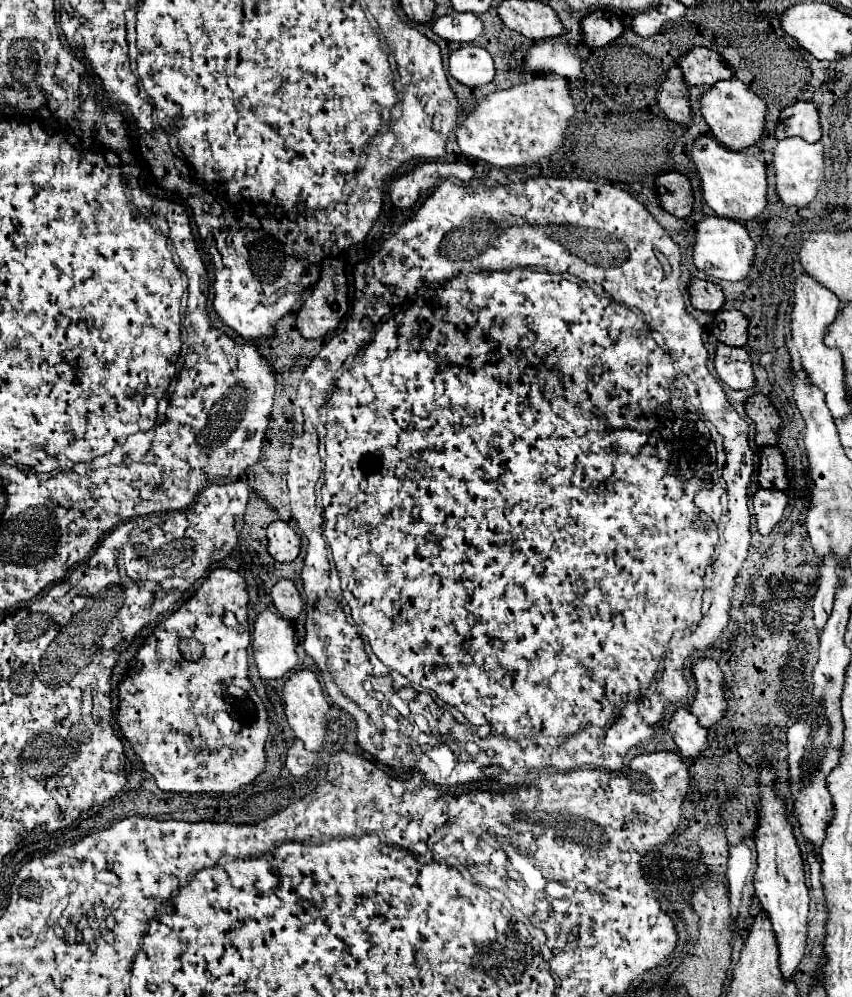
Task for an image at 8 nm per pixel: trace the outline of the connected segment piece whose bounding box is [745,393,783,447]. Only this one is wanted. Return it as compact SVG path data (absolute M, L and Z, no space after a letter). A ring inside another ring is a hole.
M755 393L747 399L745 411L747 411L749 419L755 423L755 443L759 447L767 447L769 437L775 437L769 433L779 433L781 425L783 425L777 409L763 393Z

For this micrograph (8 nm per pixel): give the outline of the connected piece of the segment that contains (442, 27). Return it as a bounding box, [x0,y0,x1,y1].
[433,13,483,43]

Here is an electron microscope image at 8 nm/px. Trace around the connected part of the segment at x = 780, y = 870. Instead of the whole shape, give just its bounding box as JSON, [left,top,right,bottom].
[755,769,809,981]

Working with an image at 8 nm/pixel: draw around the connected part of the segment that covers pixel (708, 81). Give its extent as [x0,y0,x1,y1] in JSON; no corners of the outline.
[679,47,735,87]

